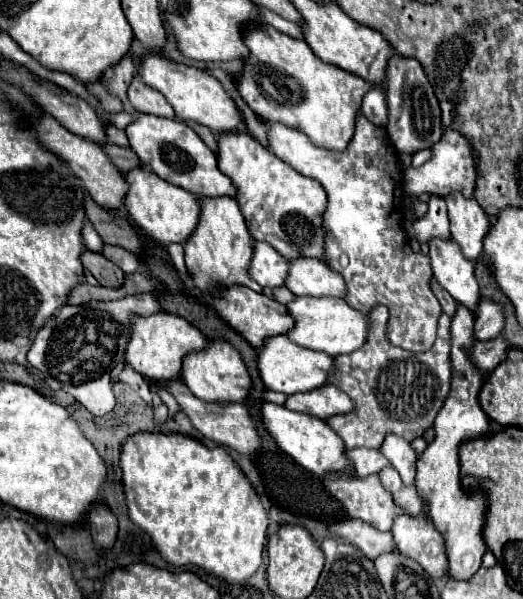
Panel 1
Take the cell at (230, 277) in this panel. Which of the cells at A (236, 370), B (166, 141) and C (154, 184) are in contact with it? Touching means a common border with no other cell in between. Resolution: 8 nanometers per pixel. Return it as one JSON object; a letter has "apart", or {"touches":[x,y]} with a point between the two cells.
{"A":"apart","B":{"touches":[216,196]},"C":{"touches":[197,220]}}

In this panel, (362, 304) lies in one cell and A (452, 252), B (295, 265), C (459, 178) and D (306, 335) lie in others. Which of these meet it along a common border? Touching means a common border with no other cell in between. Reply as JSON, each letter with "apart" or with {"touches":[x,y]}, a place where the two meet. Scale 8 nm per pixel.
{"A":{"touches":[430,265]},"B":{"touches":[338,274]},"C":{"touches":[403,183]},"D":{"touches":[352,307]}}

